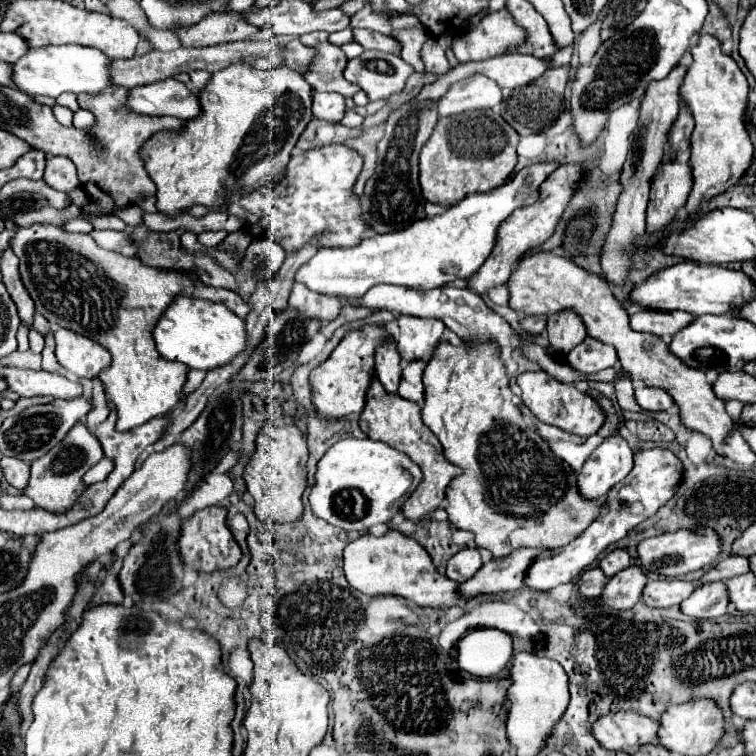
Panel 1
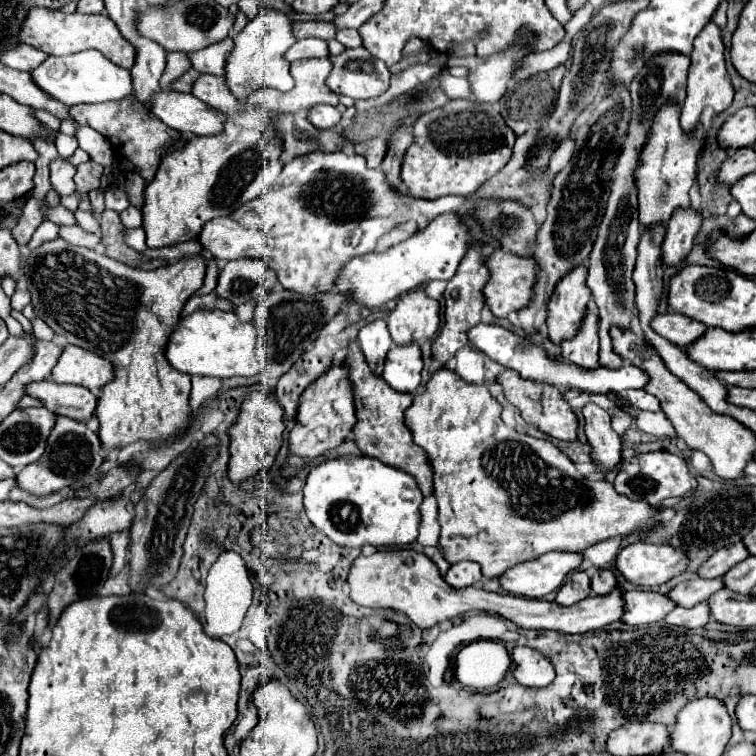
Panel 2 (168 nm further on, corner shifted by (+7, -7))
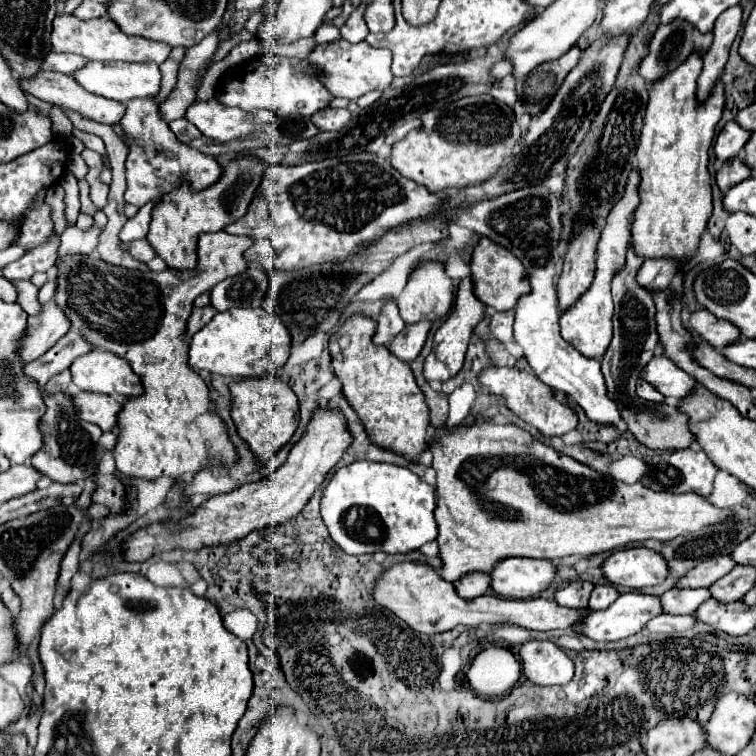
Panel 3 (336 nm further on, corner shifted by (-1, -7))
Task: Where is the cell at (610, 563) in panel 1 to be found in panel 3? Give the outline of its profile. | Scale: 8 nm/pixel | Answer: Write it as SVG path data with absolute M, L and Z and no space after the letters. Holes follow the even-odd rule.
M597 585L591 591L591 597L589 597L589 609L591 611L607 609L617 597L619 597L619 593L617 593L617 589L613 585Z

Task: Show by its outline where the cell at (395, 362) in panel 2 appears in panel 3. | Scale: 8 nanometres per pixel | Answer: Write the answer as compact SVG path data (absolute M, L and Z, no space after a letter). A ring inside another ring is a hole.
M419 321L413 323L411 327L405 327L405 331L401 331L389 345L391 353L401 361L411 363L421 353L429 329L431 329L431 321Z

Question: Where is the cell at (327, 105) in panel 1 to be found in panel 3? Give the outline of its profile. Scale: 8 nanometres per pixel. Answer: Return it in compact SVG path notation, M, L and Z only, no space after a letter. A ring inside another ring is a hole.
M329 107L311 117L315 127L319 127L319 131L339 131L347 125L349 119L351 113L347 109L329 109Z

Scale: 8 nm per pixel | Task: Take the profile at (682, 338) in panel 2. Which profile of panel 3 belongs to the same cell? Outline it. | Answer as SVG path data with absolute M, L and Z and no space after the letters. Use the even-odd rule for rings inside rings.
M707 309L691 313L689 331L695 337L705 339L719 352L722 352L727 343L735 343L735 339L741 337L739 329L733 323L727 323L725 319L715 319L715 315L711 315Z

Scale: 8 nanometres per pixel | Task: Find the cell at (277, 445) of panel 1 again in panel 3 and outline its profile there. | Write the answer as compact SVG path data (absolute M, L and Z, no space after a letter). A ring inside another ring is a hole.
M275 377L243 379L229 383L231 391L231 417L239 435L249 443L259 461L271 459L283 443L287 443L299 423L299 403L291 387Z

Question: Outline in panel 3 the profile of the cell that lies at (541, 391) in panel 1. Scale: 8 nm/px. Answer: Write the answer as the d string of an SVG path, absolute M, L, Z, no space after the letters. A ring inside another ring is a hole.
M485 367L479 373L479 383L487 385L491 395L503 397L505 405L509 407L509 411L513 411L519 419L523 419L525 423L529 423L531 427L535 427L537 431L541 431L547 437L553 435L563 435L569 433L577 427L577 415L571 407L559 403L553 397L553 389L547 387L541 379L537 379L533 373L521 371L517 367Z

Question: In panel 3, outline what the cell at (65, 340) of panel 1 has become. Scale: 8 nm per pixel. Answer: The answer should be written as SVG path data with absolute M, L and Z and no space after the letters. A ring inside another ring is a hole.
M95 349L71 365L73 383L81 391L139 397L143 395L143 385L139 375L133 373L129 363L109 351Z

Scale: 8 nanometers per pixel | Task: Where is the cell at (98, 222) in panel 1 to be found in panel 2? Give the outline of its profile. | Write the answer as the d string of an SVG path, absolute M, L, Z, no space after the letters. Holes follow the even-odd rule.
M77 209L77 211L75 211L75 221L77 221L77 225L79 225L81 229L85 229L85 231L89 231L89 233L99 235L99 221L97 221L91 213Z

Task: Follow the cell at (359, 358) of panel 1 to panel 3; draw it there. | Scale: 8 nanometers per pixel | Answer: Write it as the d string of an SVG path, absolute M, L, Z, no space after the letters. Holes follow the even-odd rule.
M331 409L315 411L307 425L305 437L293 445L285 465L281 465L271 479L261 479L259 483L249 483L231 493L215 495L207 499L191 515L183 517L185 527L179 533L163 535L163 523L153 523L149 527L133 531L131 535L125 537L121 545L123 559L139 563L171 549L197 551L211 545L229 545L249 535L251 531L281 525L283 521L293 519L303 511L315 489L325 481L325 475L339 463L349 443L351 443L351 435L345 425L345 417L339 411L331 411Z

